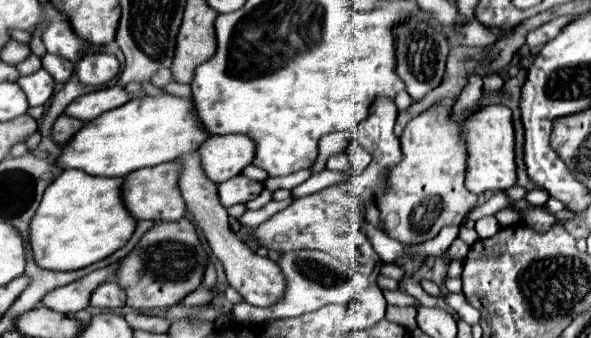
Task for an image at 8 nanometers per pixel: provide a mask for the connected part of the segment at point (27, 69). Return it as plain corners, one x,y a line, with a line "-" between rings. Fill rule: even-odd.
30,54
28,56
28,60
22,60
20,64
16,64
16,70
24,76
24,74
32,74
32,72
36,72
36,70
40,70
42,68
42,62
40,62
40,58
38,56
34,56
34,54

